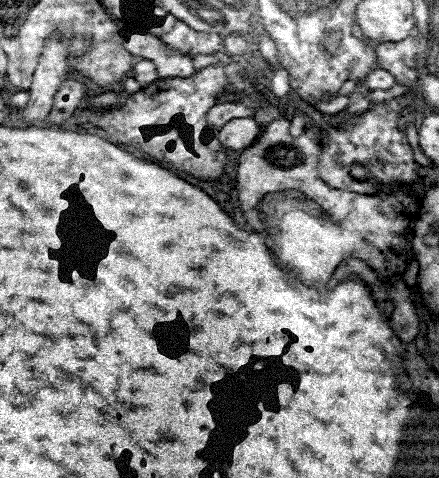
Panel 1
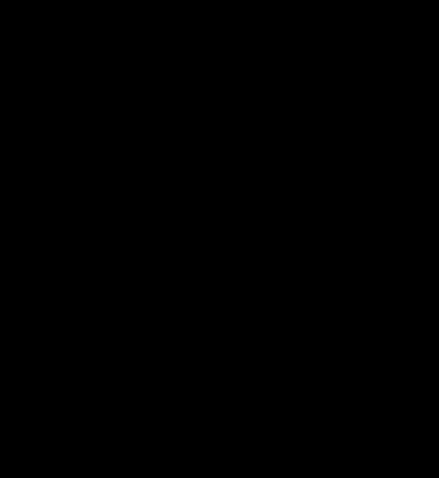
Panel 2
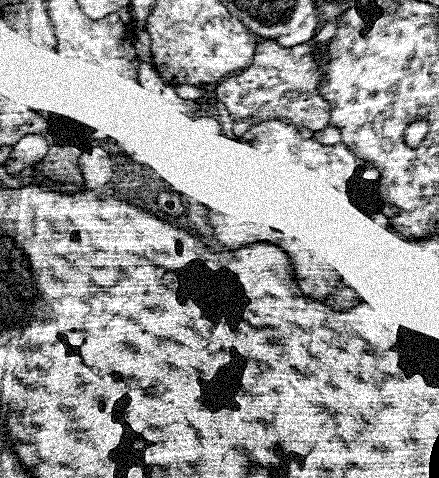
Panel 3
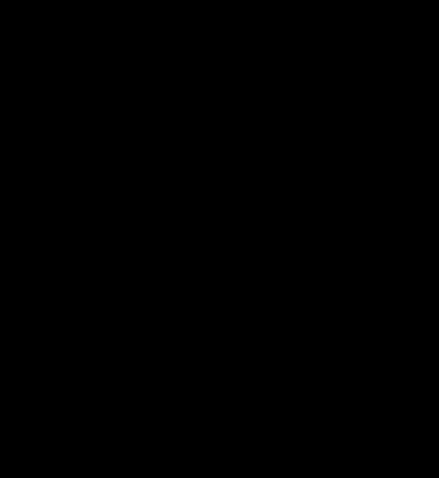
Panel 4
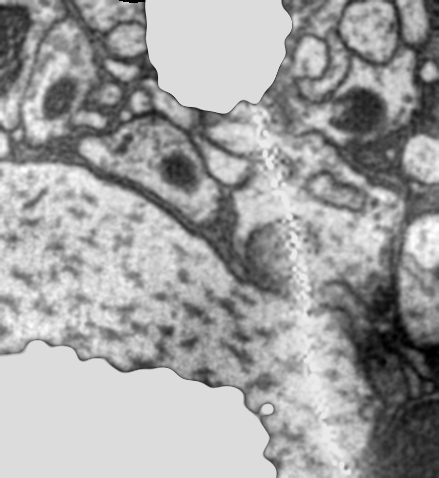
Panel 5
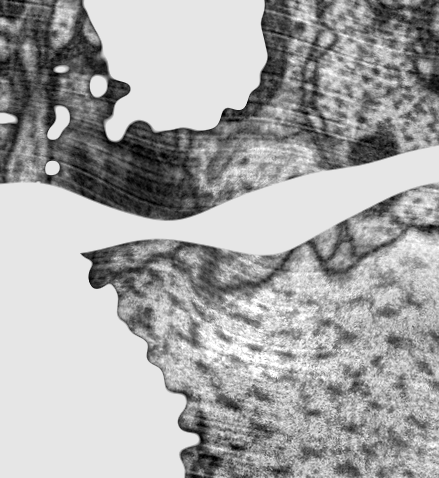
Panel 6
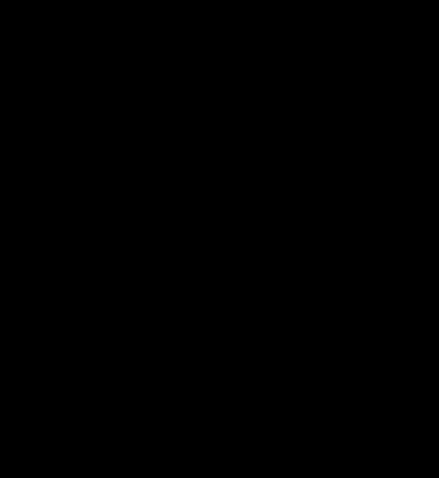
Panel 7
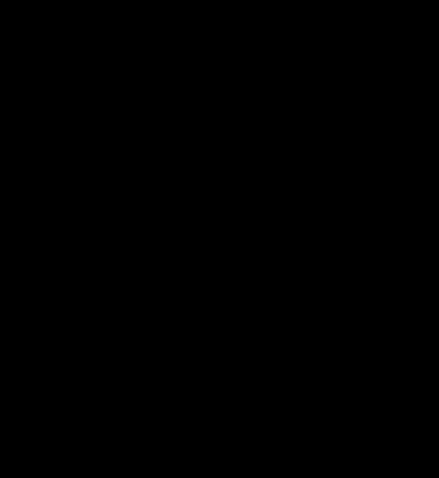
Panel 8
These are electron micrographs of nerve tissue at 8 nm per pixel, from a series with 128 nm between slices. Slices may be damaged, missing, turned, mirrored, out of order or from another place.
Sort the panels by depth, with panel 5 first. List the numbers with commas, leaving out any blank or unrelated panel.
5, 1, 3, 6

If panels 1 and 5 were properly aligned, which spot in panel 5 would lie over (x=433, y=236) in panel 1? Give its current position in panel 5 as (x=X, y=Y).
(x=421, y=247)

